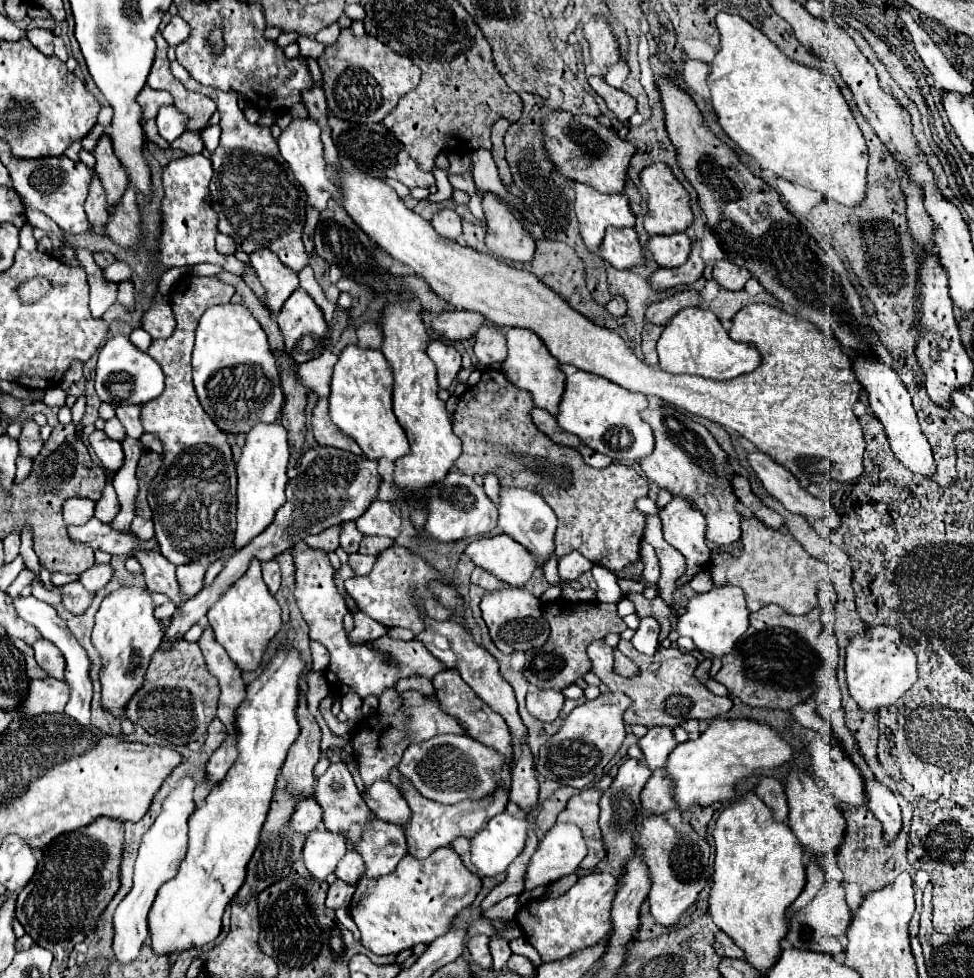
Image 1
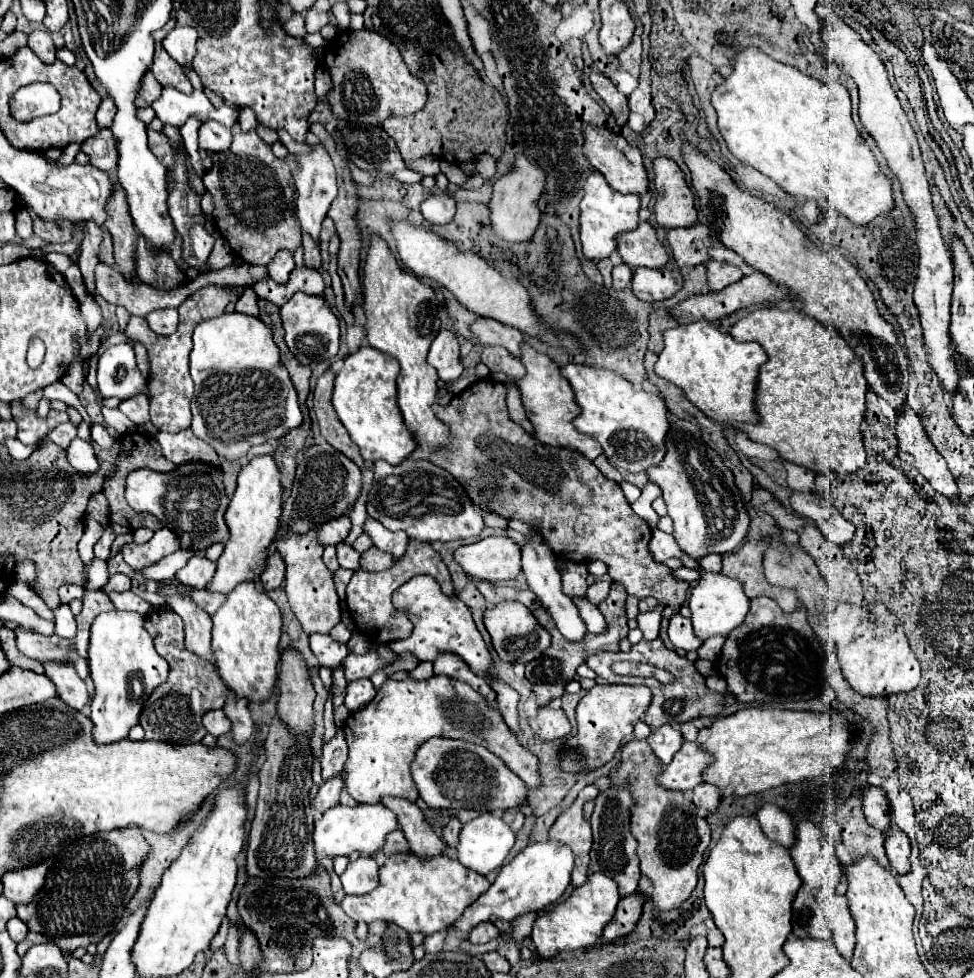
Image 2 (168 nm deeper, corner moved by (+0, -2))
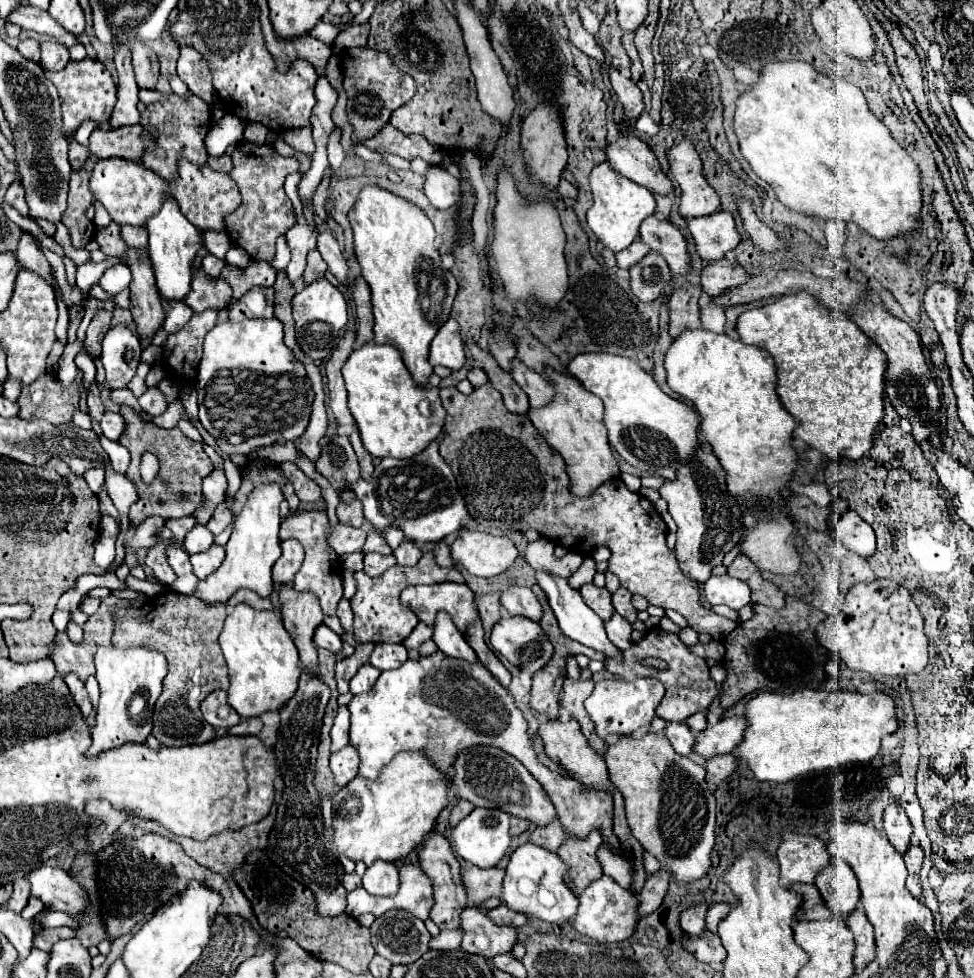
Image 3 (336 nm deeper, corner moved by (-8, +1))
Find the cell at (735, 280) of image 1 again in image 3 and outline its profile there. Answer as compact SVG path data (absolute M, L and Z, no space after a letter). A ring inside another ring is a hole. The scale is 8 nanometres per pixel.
M722 258L718 262L708 264L702 270L702 290L708 292L712 298L722 296L726 288L740 286L748 280L748 274L738 262L730 262L728 258Z

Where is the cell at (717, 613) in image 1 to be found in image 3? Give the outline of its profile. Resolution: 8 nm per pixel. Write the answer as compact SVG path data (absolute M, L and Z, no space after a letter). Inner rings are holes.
M728 574L712 576L710 580L706 580L704 596L712 606L724 604L736 612L750 604L750 588L742 580L730 578Z

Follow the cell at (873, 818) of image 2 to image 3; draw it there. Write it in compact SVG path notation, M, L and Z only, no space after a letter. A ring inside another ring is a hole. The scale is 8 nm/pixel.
M892 802L886 810L884 810L884 832L888 836L888 840L892 842L892 846L904 854L908 844L910 844L910 836L912 836L912 828L908 818L902 812L900 802Z

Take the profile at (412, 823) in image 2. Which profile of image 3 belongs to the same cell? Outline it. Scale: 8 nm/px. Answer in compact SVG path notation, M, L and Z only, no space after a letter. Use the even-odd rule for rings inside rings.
M432 830L430 836L426 836L418 858L420 858L422 870L430 876L430 880L434 884L434 902L436 904L430 912L430 918L434 920L434 924L440 930L460 928L460 912L466 908L466 892L462 888L462 882L460 882L460 864L458 864L456 856L452 854L450 842L444 836L440 836L436 830Z

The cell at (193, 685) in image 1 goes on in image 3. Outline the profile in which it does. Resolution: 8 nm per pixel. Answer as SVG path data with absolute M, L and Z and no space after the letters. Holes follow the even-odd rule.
M170 590L148 598L142 608L118 612L112 642L118 646L150 646L170 660L164 690L154 704L152 734L164 746L190 746L210 742L216 730L204 720L200 702L214 690L228 690L228 668L218 648L218 636L226 620L226 604L206 604L196 596L182 596Z

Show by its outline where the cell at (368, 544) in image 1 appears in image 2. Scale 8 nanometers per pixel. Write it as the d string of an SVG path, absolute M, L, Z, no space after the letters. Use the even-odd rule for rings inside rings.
M370 547L370 549L364 551L362 557L360 557L360 569L362 569L362 571L370 571L370 573L374 573L374 571L384 571L384 569L392 567L392 563L394 563L394 559L392 559L388 553L378 551L378 547Z

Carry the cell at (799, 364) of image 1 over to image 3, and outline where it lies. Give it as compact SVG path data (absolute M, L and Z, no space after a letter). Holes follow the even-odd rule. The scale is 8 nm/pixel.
M790 294L782 296L772 304L762 308L746 310L738 318L736 326L742 342L760 346L772 354L778 368L776 392L784 408L794 416L798 426L794 428L794 438L804 440L810 448L820 450L830 460L840 458L860 460L872 448L872 432L884 416L884 374L886 356L880 348L846 316L844 312L834 312L818 304L810 294Z

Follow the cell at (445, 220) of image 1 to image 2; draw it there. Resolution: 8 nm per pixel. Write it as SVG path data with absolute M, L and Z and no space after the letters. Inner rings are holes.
M432 193L430 197L426 197L422 201L420 211L422 211L426 221L436 223L436 225L444 225L444 223L450 223L454 219L456 201L448 193Z

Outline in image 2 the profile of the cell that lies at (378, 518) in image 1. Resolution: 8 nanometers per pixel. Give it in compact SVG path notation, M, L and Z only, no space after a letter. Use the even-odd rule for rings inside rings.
M366 519L364 533L368 533L374 541L374 545L380 551L390 553L394 559L400 559L406 553L408 547L408 535L404 531L388 531L384 525L380 525L374 519Z

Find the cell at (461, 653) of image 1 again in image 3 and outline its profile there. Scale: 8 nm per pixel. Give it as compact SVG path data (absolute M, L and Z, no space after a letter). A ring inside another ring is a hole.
M442 582L430 586L408 586L402 590L400 600L404 606L412 608L414 614L430 628L434 628L436 614L440 610L450 614L452 622L462 634L466 634L470 624L480 618L474 594L464 584Z

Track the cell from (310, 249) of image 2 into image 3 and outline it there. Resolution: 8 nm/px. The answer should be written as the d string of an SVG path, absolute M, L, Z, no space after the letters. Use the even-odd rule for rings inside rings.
M316 250L308 252L308 264L306 264L306 272L304 272L306 284L308 284L308 282L322 280L324 274L326 274L326 270L328 270L328 266L326 266L326 262L322 260L322 256L320 256Z

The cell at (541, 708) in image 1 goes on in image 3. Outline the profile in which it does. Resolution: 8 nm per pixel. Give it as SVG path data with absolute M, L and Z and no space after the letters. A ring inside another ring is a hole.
M568 718L568 720L548 720L544 724L540 724L540 730L538 730L540 738L544 740L544 750L546 754L556 760L560 766L564 766L572 778L576 778L578 782L582 784L588 784L588 786L594 786L594 788L600 788L600 790L608 790L612 792L614 790L614 784L610 784L608 780L608 772L606 772L606 764L604 760L588 746L588 740L584 738L584 734L580 732L580 724L578 720L574 718Z

